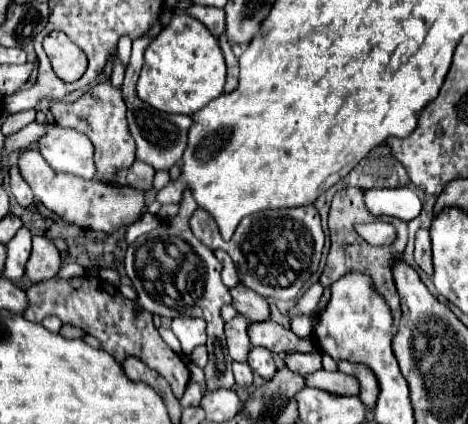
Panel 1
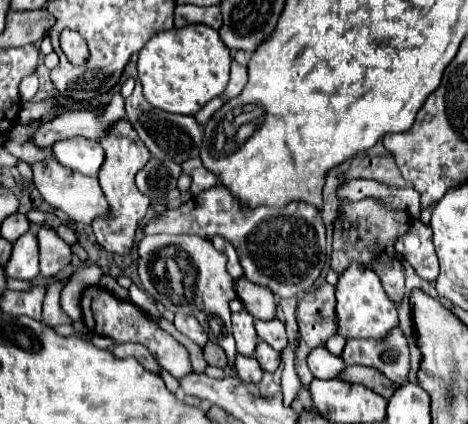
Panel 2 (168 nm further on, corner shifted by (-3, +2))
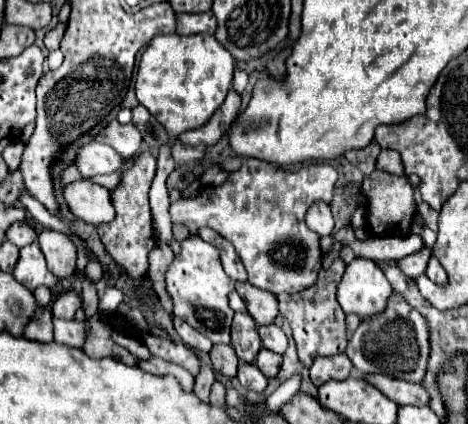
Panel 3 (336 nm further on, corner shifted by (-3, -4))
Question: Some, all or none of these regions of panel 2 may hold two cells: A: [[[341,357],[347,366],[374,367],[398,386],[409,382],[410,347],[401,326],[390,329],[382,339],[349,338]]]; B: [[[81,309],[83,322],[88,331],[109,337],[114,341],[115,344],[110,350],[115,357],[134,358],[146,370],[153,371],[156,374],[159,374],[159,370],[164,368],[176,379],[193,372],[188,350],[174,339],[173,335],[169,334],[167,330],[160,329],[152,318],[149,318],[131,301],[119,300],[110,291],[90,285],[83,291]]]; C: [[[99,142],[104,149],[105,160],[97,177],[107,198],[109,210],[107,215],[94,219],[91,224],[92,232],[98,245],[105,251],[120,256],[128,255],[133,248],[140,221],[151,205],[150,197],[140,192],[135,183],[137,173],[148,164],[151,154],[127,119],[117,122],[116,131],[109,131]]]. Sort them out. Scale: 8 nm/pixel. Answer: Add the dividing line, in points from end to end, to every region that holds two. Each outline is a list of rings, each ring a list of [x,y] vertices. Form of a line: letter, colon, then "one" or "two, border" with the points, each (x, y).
A: one
B: two, border (115, 344), (129, 341), (142, 344), (161, 367)
C: one

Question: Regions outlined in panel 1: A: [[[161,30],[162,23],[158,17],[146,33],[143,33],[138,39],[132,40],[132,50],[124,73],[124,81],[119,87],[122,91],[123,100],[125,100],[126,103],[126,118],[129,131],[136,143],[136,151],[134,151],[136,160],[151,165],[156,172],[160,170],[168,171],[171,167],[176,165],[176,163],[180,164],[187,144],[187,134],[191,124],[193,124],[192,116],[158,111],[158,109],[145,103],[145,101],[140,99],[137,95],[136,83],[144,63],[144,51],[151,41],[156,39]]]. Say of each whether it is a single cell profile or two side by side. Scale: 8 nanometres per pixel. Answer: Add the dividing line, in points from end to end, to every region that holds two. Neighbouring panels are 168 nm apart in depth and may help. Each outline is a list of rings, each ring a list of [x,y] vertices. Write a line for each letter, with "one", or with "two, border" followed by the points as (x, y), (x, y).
A: one

